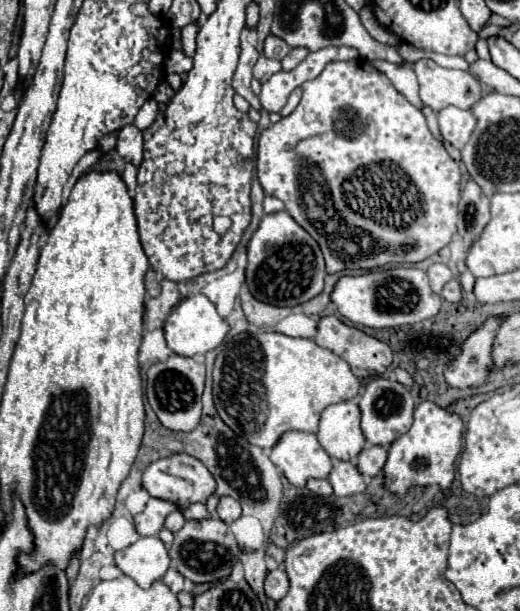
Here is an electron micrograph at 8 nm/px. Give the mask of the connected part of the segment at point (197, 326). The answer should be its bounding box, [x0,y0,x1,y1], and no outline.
[164,294,228,356]

